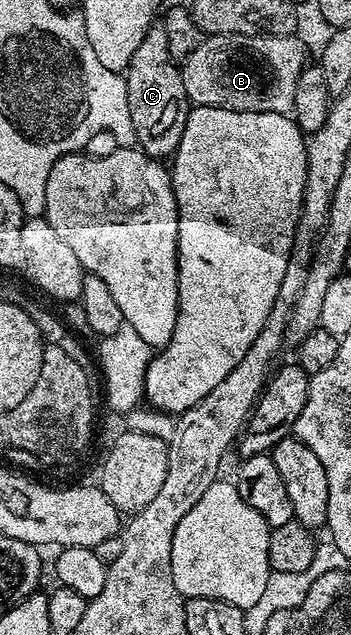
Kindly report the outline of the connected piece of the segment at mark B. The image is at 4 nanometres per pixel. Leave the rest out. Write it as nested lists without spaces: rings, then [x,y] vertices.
[[[299,35],[291,36],[209,36],[190,54],[180,65],[180,77],[182,86],[186,86],[186,94],[193,105],[214,106],[222,110],[238,110],[239,112],[283,112],[291,113],[294,102],[294,86],[298,86],[298,78],[302,70],[309,63],[308,52],[304,49],[304,44],[299,40]]]

